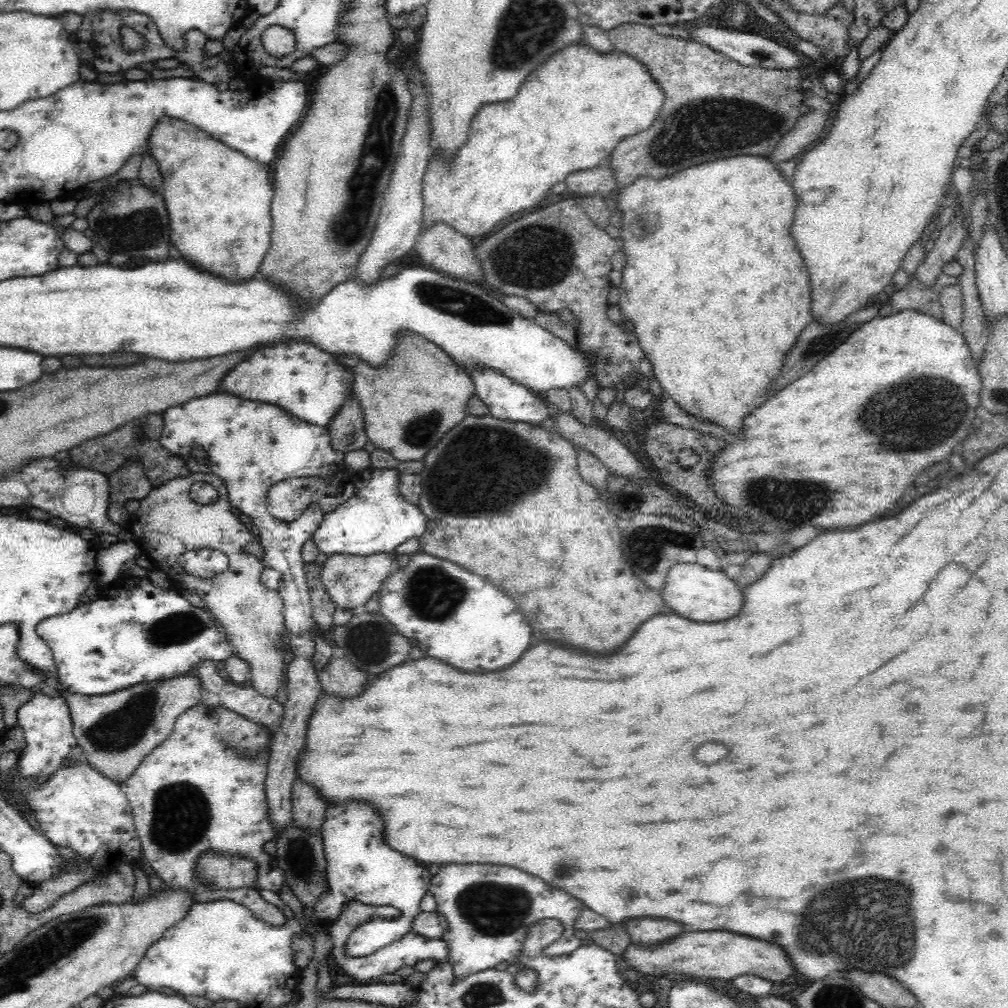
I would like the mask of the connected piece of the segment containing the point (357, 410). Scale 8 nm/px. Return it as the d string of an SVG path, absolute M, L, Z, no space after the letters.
M354 394L344 402L326 429L330 434L332 449L344 455L361 450L368 442L363 425L364 414Z

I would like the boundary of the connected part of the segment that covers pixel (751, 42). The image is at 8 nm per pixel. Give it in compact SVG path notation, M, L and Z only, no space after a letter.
M703 25L702 27L695 27L689 30L694 36L694 40L702 40L714 51L725 54L728 58L732 58L739 62L742 66L764 67L772 70L796 70L799 69L803 63L802 57L799 57L792 51L792 47L782 46L779 42L762 37L746 31L733 31L729 29L722 29L716 26Z

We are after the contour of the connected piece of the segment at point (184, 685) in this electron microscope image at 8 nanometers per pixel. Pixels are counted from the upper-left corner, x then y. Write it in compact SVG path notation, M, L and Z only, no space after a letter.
M190 670L184 676L139 684L128 690L106 694L104 698L84 698L60 689L61 697L68 698L66 703L72 702L74 736L78 746L82 746L88 762L106 776L120 782L124 782L136 770L146 754L150 754L162 740L166 740L176 718L184 714L188 706L193 707L200 702L203 689L195 670Z

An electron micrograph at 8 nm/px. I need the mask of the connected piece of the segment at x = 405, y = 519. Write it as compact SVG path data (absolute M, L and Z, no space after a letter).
M370 466L362 474L362 483L359 484L354 496L323 516L320 526L313 534L313 540L320 549L320 553L327 555L346 554L356 556L372 556L374 554L388 554L394 556L394 552L404 542L419 539L427 529L427 517L422 508L414 503L406 501L400 492L400 476L395 468L381 468Z

